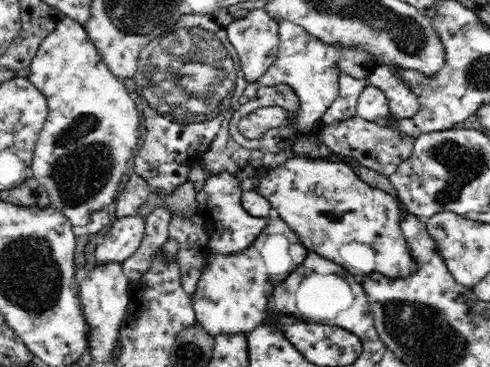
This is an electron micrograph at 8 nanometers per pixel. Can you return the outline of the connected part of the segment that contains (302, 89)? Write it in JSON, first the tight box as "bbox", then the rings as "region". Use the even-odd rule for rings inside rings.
{"bbox":[259,20,379,133],"region":[[[286,20],[278,22],[279,45],[276,61],[259,79],[260,86],[273,87],[278,83],[286,83],[298,95],[298,104],[301,110],[297,111],[293,119],[293,127],[301,133],[311,133],[316,123],[339,95],[339,75],[346,74],[356,79],[365,79],[379,66],[362,50],[347,50],[346,46],[327,45],[308,34],[296,23]]]}

